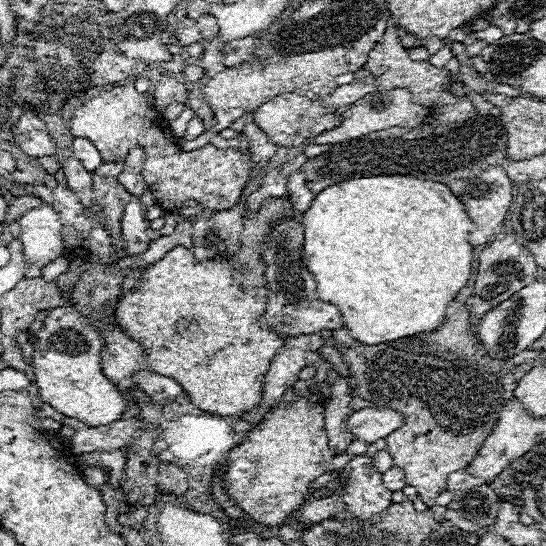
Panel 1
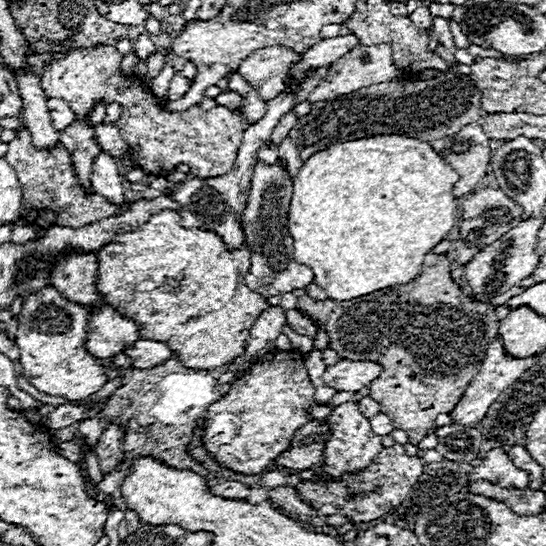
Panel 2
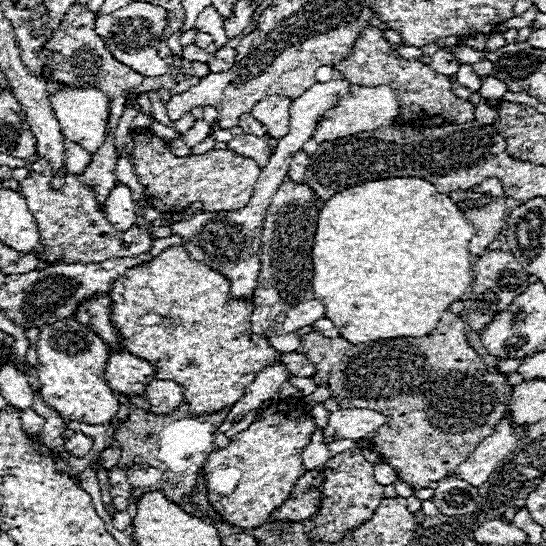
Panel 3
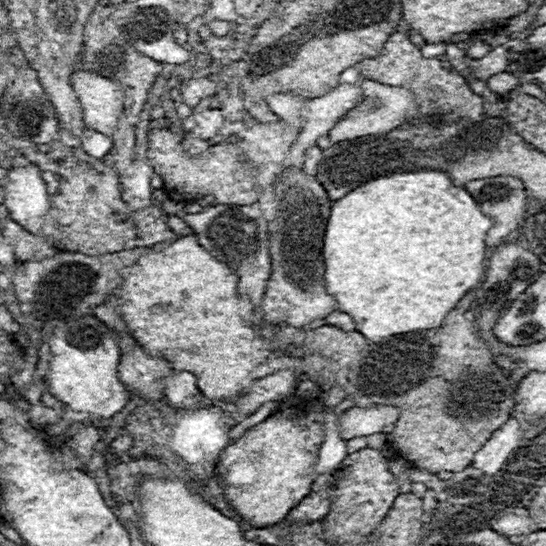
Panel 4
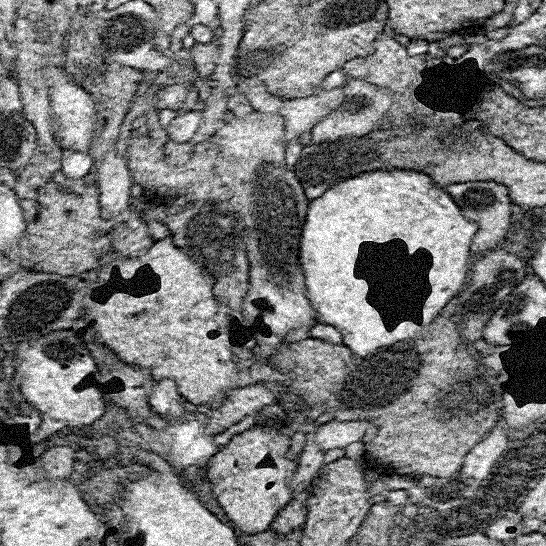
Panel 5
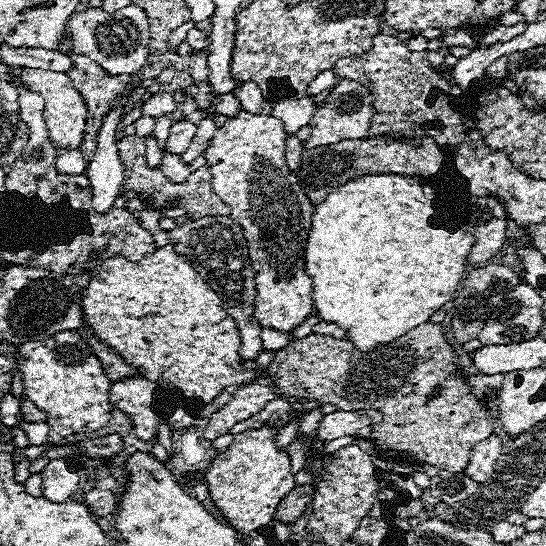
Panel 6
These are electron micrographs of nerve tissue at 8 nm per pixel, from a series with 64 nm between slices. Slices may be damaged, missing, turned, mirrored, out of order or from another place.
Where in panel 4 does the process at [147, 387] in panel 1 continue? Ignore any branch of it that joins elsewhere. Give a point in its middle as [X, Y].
[180, 390]

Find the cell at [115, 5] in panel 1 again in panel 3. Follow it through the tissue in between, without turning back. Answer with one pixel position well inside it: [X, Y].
[114, 3]

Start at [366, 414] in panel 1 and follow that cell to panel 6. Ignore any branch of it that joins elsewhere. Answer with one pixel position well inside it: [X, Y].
[340, 423]

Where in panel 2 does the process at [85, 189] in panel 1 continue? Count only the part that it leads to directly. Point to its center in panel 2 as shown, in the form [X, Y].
[36, 117]

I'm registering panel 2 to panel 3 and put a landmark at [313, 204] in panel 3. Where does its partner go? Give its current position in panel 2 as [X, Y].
[290, 169]

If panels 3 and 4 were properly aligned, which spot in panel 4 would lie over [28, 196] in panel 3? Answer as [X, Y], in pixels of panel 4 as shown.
[49, 181]

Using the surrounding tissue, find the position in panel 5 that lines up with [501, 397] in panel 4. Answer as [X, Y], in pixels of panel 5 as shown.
[490, 398]

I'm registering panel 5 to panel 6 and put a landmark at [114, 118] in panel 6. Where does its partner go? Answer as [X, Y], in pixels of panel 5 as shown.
[118, 114]

